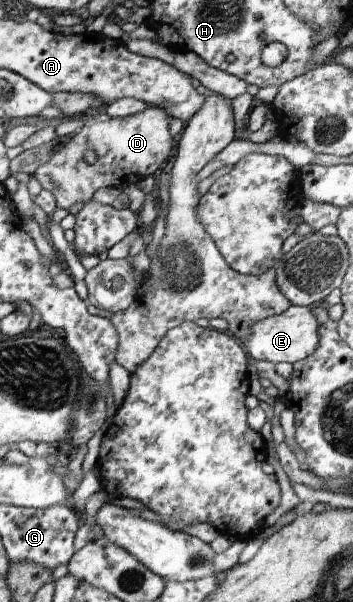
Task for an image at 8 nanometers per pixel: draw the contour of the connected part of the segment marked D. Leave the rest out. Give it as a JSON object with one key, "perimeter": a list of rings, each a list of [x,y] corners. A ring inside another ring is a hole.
{"perimeter":[[[147,105],[144,111],[128,117],[112,119],[94,116],[73,139],[60,149],[51,150],[50,159],[32,176],[35,176],[41,189],[53,193],[58,207],[68,210],[74,204],[91,202],[98,189],[124,189],[132,181],[152,176],[170,156],[172,146],[174,136],[170,134],[170,112],[160,105]],[[88,150],[96,153],[94,164],[88,164],[84,160],[84,154]]]}

